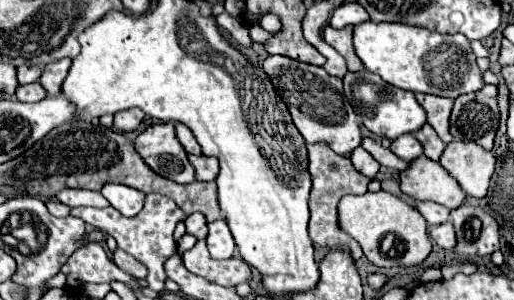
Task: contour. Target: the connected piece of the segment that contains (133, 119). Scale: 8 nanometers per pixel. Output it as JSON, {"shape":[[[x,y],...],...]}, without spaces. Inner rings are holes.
{"shape":[[[125,109],[115,115],[115,129],[119,131],[137,131],[145,113],[141,109]]]}

